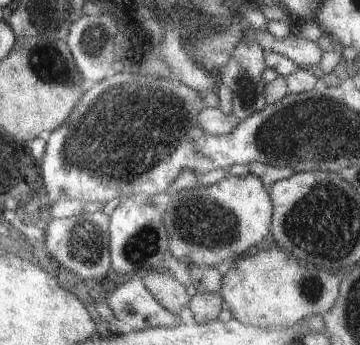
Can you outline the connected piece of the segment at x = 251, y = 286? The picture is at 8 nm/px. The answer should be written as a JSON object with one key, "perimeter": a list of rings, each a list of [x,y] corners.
{"perimeter":[[[271,248],[252,255],[245,253],[242,256],[234,256],[230,269],[222,278],[219,294],[223,303],[229,305],[233,318],[243,324],[258,327],[292,326],[308,316],[326,314],[338,297],[339,285],[340,278],[334,272],[320,270],[316,265],[300,264],[294,258],[288,258],[288,254],[284,254],[282,250]]]}

